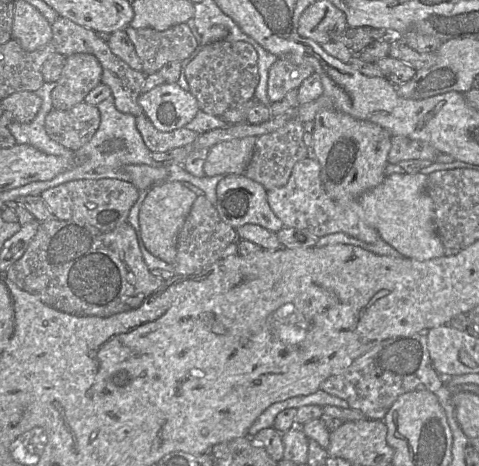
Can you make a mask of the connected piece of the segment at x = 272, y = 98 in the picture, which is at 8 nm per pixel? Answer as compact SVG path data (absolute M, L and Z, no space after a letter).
M278 58L269 70L267 85L269 101L271 103L280 101L289 91L298 89L313 73L310 66L300 66L287 58Z

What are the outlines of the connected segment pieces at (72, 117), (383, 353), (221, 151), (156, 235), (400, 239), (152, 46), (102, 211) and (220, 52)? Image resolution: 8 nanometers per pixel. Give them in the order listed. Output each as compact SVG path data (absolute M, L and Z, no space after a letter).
M85 102L68 110L52 109L45 118L48 136L73 152L86 145L99 126L99 109Z
M426 333L386 339L356 358L342 373L326 379L320 386L345 400L349 408L359 410L367 419L383 420L396 399L407 392L437 392L445 379L434 369L427 347Z
M248 136L212 146L204 163L205 176L244 174L252 158L256 139Z
M162 182L148 190L141 206L139 224L145 247L154 256L172 264L177 255L177 238L191 207L196 200L196 194L182 182Z
M393 173L359 197L366 222L402 256L418 261L445 255L434 224L434 205L426 191L428 176L418 173Z
M186 23L164 31L134 29L130 26L125 30L142 62L142 72L145 75L158 73L167 63L185 60L198 47L198 42Z
M85 179L70 181L42 192L42 199L58 220L89 224L101 232L110 232L128 222L139 190L129 181L119 179Z
M217 41L203 46L186 67L189 91L196 98L201 111L221 116L245 102L254 99L259 83L258 55L254 47L243 41Z

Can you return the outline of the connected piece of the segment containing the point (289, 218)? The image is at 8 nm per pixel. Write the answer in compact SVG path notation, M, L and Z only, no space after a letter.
M311 155L294 165L286 185L267 191L267 201L287 228L307 229L323 224L335 215L335 203L323 186L319 163Z

